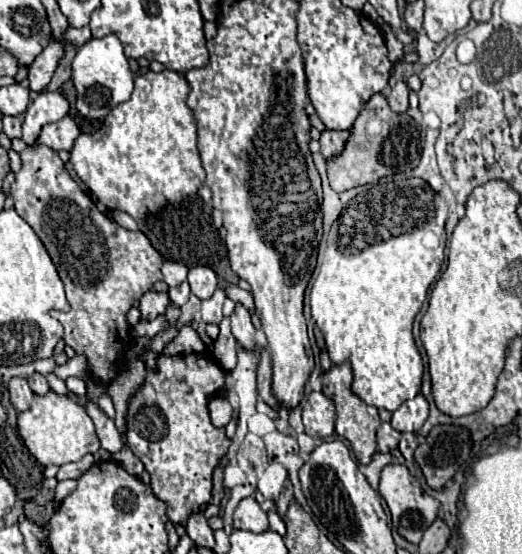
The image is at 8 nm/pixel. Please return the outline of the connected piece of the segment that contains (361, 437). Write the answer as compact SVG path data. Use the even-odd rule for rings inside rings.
M350 362L334 364L324 374L322 392L328 398L332 398L332 402L336 404L336 434L338 436L344 436L352 444L352 450L354 450L356 458L362 464L368 464L370 458L372 458L372 454L376 452L376 430L380 426L380 416L378 416L376 406L370 406L370 404L362 402L358 396L352 394L350 384L352 384L352 368L350 368Z

